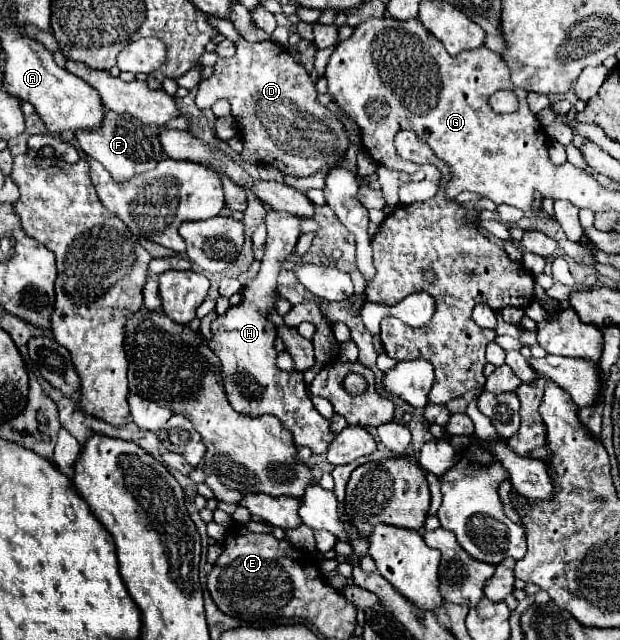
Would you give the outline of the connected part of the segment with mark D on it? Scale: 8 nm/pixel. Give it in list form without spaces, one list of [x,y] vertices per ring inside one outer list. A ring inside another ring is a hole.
[[[207,17],[217,31],[231,39],[237,53],[229,59],[219,59],[215,73],[201,81],[197,107],[211,107],[217,99],[229,99],[231,113],[243,135],[243,159],[251,163],[267,163],[283,175],[309,177],[317,171],[329,173],[339,165],[349,147],[349,137],[343,123],[327,107],[317,101],[317,87],[303,65],[295,63],[288,51],[273,41],[249,43],[239,35],[229,19]]]

